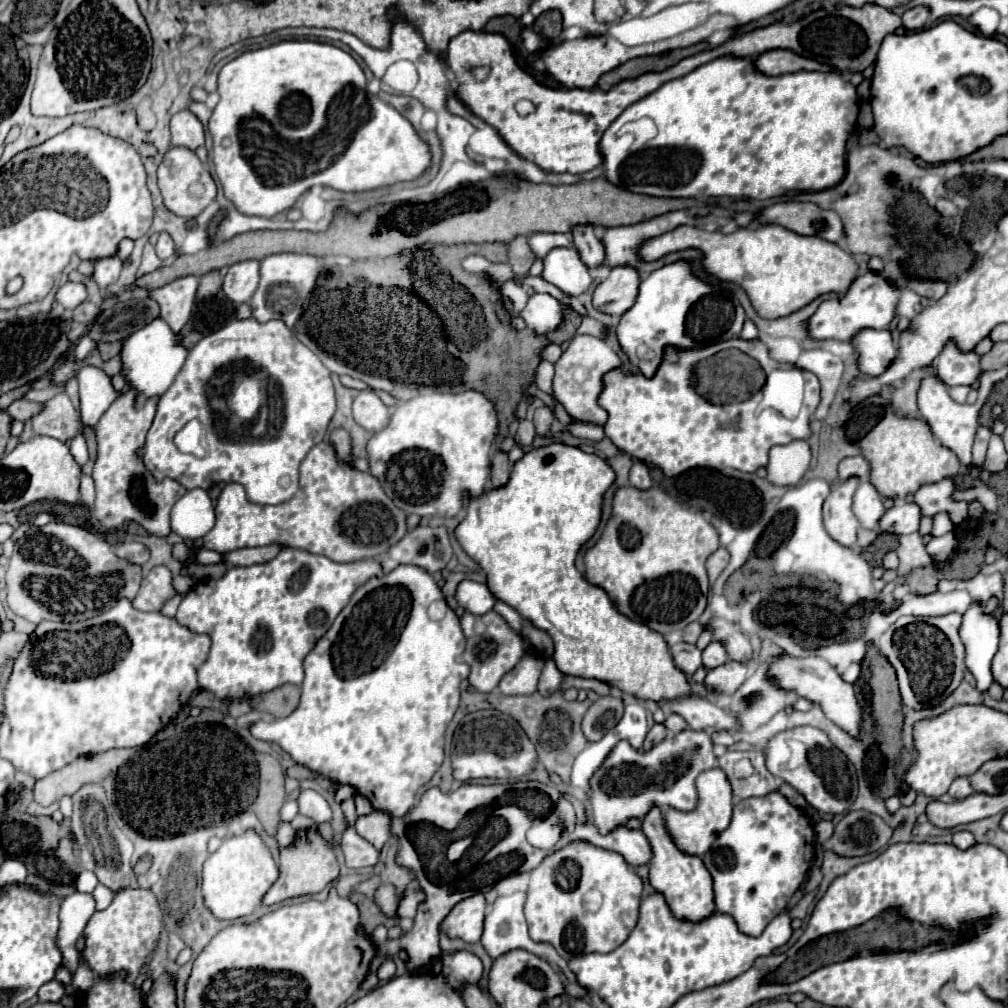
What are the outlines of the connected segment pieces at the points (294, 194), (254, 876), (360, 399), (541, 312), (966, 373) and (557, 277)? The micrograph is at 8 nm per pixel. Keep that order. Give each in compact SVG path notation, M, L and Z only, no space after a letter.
M288 40L244 52L220 70L218 94L220 102L208 122L214 142L216 176L224 188L224 196L244 214L262 218L282 214L312 186L366 192L396 182L414 182L432 164L432 152L414 126L390 104L378 96L370 96L358 62L348 52L330 48L330 44Z
M246 830L240 836L226 838L222 846L208 856L202 872L202 896L216 918L234 920L252 914L262 902L262 896L268 892L268 888L276 882L276 878L278 864L274 862L272 852L262 842L256 830Z
M362 390L354 400L352 412L354 420L370 432L380 432L390 422L390 410L374 390Z
M536 292L530 296L520 316L528 324L528 328L532 328L536 334L546 334L550 330L556 330L558 324L562 322L562 306L550 294Z
M950 340L936 360L936 370L940 380L948 386L956 386L956 384L970 386L978 380L982 372L980 356L974 350L960 352L954 340Z
M576 248L550 250L548 256L544 258L542 278L560 288L568 296L580 296L592 284L592 276L586 264L580 260Z

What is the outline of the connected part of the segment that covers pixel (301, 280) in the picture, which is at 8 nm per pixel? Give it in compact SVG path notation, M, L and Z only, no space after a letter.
M290 252L266 256L260 262L260 284L254 292L254 296L250 298L252 316L260 322L280 318L288 324L288 328L292 328L296 324L296 320L300 318L300 306L306 302L308 294L316 288L318 276L322 276L326 272L328 272L328 266L324 262L320 262L316 256L290 254Z

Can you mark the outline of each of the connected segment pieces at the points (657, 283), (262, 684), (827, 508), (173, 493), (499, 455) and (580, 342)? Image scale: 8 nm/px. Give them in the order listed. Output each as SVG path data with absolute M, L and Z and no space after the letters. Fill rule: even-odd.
M676 260L654 270L640 284L640 294L630 310L624 312L618 326L618 340L628 360L640 368L644 376L652 376L658 368L662 350L666 344L678 348L700 348L718 342L724 334L738 336L746 314L736 302L722 294L720 288L692 274L692 266L686 260ZM722 300L722 302L718 302ZM740 328L740 330L738 330Z
M284 548L274 560L266 562L266 564L254 564L254 566L232 566L228 568L228 572L218 578L218 580L202 580L198 582L180 602L180 608L176 612L176 620L186 626L188 630L192 632L204 632L212 638L212 648L210 648L210 654L206 658L206 662L198 668L198 684L200 688L212 692L216 698L224 700L224 702L230 702L230 700L248 700L250 696L256 696L256 694L262 694L262 692L270 692L272 688L278 688L282 684L302 684L304 680L304 672L302 672L302 662L306 658L306 654L316 646L316 642L328 632L328 628L332 626L332 622L336 620L336 616L342 612L342 608L350 602L352 594L362 586L366 584L370 578L380 578L384 576L382 572L382 566L378 560L356 560L352 564L340 564L340 562L334 562L326 556L318 556L318 554L310 554L306 550L296 550L296 548Z
M850 476L836 488L824 502L824 528L826 532L844 546L856 546L858 520L852 512L852 496L860 484L858 476Z
M128 390L122 396L118 396L108 412L102 414L100 422L94 426L96 442L98 442L98 458L94 464L94 484L96 484L96 504L94 504L94 516L102 522L102 526L120 528L124 522L138 522L144 526L150 534L156 536L168 536L170 534L170 510L176 504L178 498L186 494L186 488L182 484L176 484L174 480L156 482L152 476L148 476L148 470L144 464L140 464L140 458L134 456L136 448L144 444L144 434L138 434L140 430L146 432L152 424L152 416L156 412L156 400L148 400L144 408L134 408L134 396L136 392Z
M496 452L494 454L494 460L492 460L492 486L494 488L502 488L508 484L508 478L510 478L510 462L508 462L508 456L504 452Z
M574 336L568 344L568 348L562 352L560 360L554 364L556 374L552 382L552 394L558 404L564 406L564 410L570 414L572 420L578 422L592 422L592 424L604 424L608 414L604 408L598 406L598 394L602 390L602 374L620 366L620 356L602 340L594 336Z

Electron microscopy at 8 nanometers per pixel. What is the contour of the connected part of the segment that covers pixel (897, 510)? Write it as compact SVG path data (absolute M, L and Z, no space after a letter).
M900 502L894 508L886 510L886 514L880 520L880 530L892 532L892 534L912 534L918 530L920 518L922 518L922 512L918 504Z

